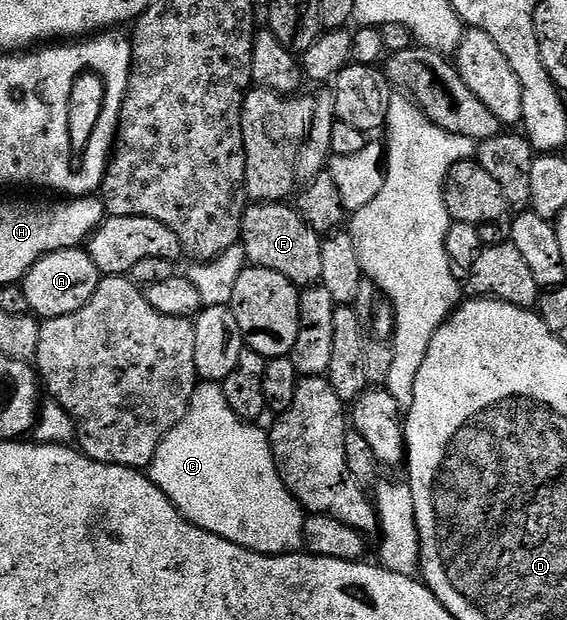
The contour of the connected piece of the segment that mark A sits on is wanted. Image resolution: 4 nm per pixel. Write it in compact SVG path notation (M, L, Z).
M83 247L63 248L42 257L29 270L22 281L26 294L29 313L44 320L53 320L66 314L74 314L94 298L94 290L98 290L102 274L98 266L90 258L90 254Z

